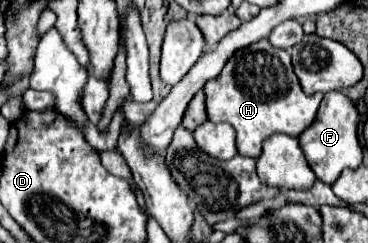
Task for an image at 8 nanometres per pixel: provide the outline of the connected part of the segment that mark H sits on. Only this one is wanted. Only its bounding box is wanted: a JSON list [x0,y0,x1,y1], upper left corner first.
[203,40,323,158]

